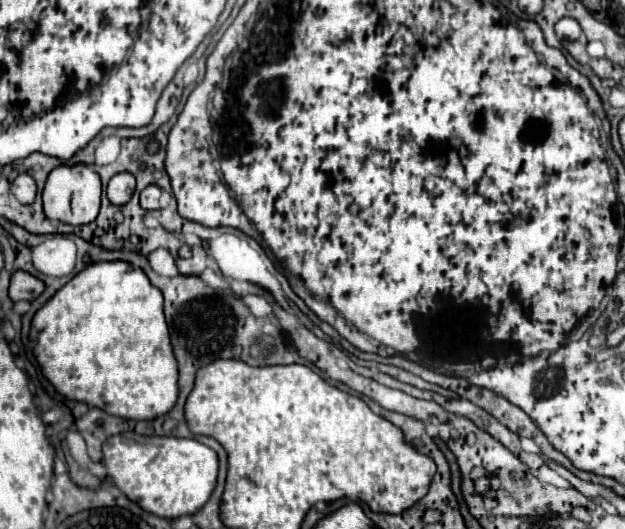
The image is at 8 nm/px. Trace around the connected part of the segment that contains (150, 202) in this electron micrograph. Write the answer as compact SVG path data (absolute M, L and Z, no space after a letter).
M148 185L146 189L142 189L142 193L140 193L140 205L144 207L144 209L148 209L148 211L152 211L152 209L158 209L160 207L160 187L158 185Z

